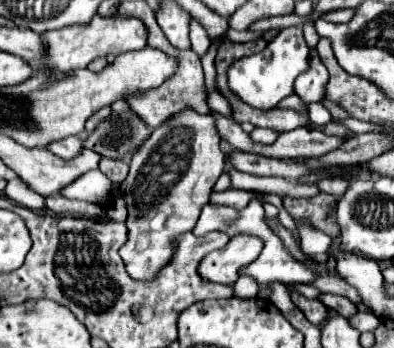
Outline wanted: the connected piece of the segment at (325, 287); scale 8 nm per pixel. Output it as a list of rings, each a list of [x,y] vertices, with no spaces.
[[[320,274],[316,280],[312,280],[312,286],[314,286],[314,288],[318,288],[320,292],[334,292],[334,294],[342,294],[342,296],[350,298],[352,302],[360,302],[358,294],[356,294],[356,292],[354,292],[346,282],[342,282],[342,278],[322,278],[322,274]]]

